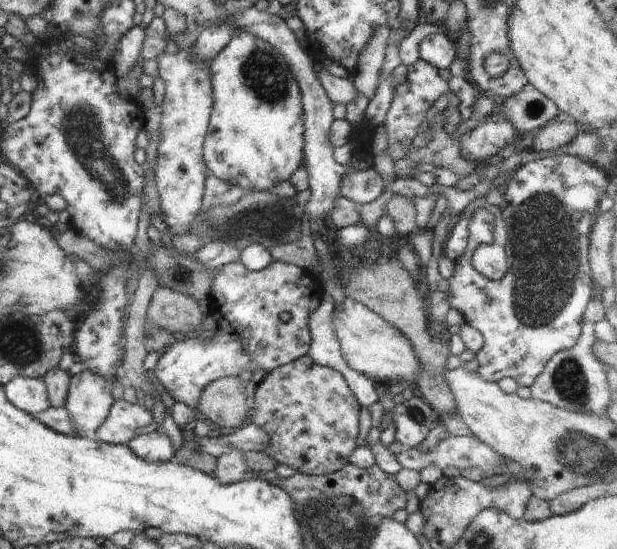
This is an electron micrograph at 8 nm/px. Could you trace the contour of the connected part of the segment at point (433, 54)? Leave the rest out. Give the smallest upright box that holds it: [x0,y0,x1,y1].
[419,34,458,69]

